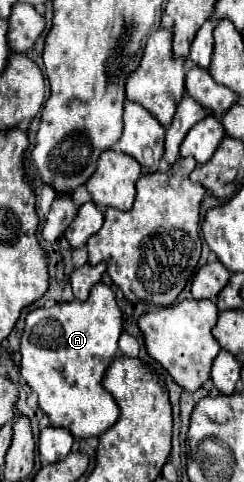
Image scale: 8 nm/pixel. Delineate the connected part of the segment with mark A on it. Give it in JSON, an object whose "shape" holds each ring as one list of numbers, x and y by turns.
{"shape":[[102,281,92,287,90,297,84,303,56,303,54,307,40,307,26,315,20,347,20,373,28,387,38,393,38,405,54,425,42,429,38,437,38,451,44,463,54,463,68,455,74,437,86,439,102,435,118,421,118,405,100,385,100,379,116,357,120,333,122,311,116,305,112,287]]}

